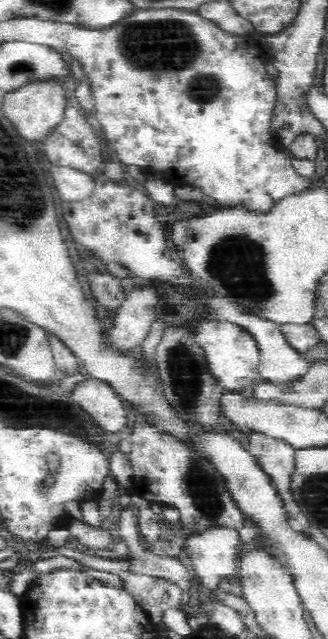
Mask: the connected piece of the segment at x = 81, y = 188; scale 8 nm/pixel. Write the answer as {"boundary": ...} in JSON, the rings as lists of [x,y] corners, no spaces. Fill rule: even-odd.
{"boundary":[[[67,167],[50,169],[52,187],[62,201],[76,202],[88,199],[95,192],[95,176]]]}

